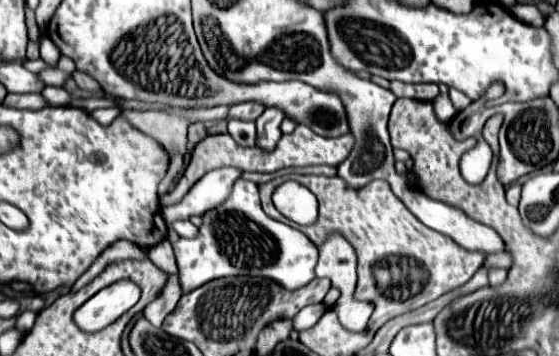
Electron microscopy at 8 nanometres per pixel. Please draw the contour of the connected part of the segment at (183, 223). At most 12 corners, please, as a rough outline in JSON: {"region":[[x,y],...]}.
{"region":[[175,220],[167,224],[183,238],[193,238],[197,226],[189,220]]}

